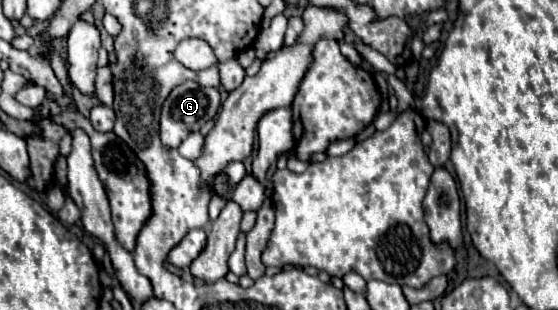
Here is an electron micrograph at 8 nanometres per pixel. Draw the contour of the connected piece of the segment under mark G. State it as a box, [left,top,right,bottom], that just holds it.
[160,81,220,147]

